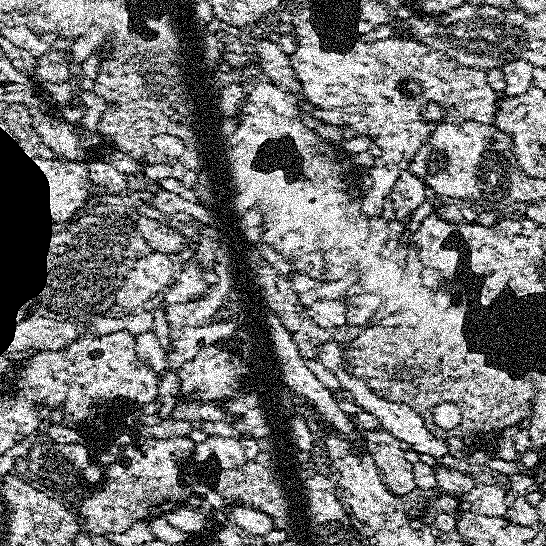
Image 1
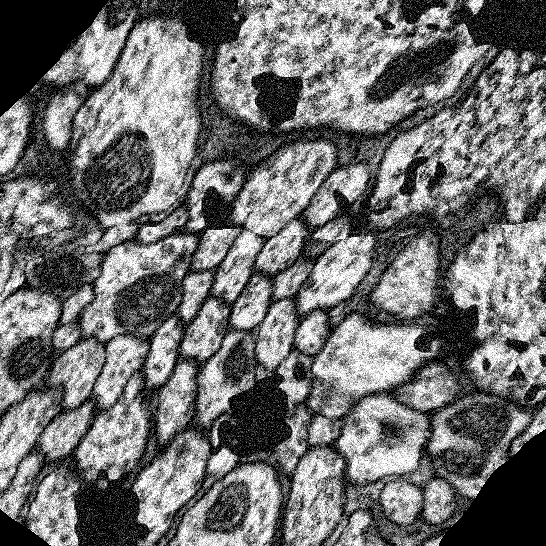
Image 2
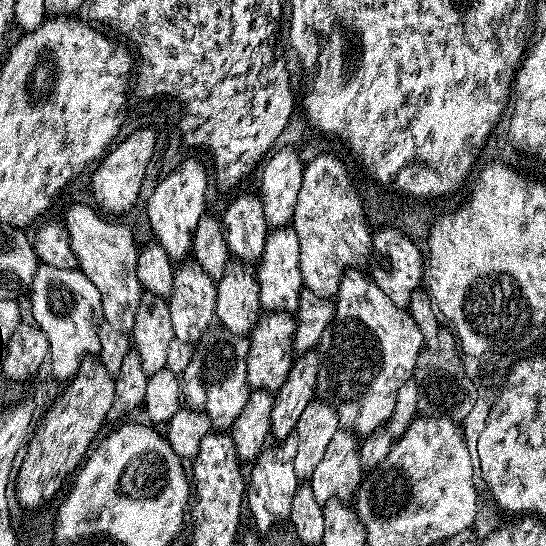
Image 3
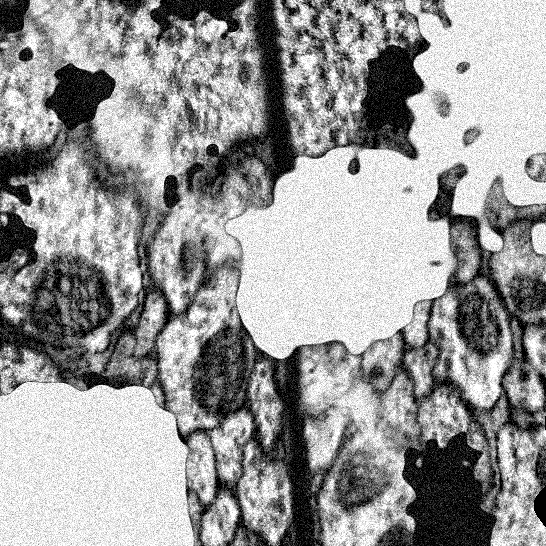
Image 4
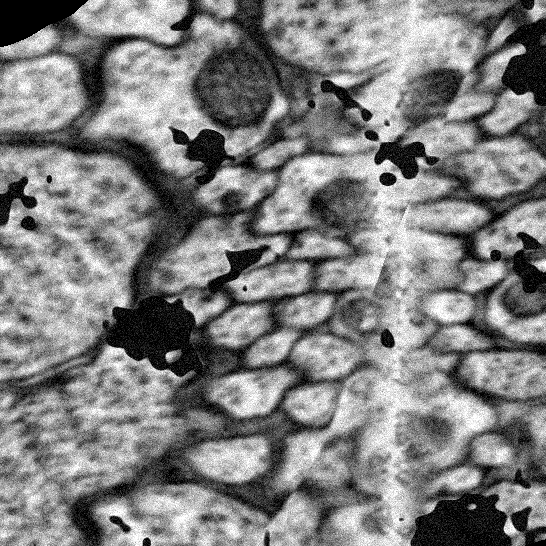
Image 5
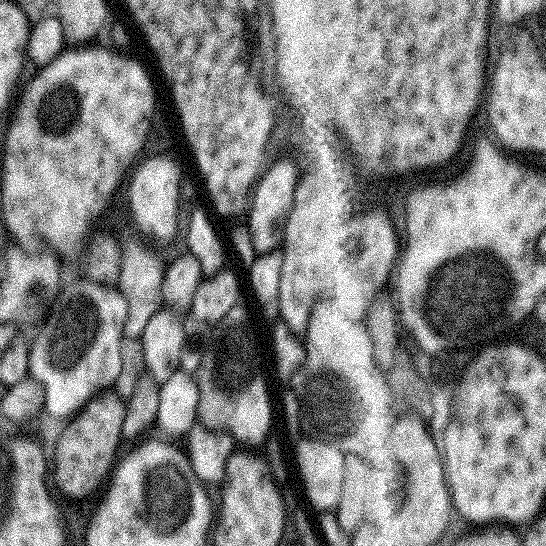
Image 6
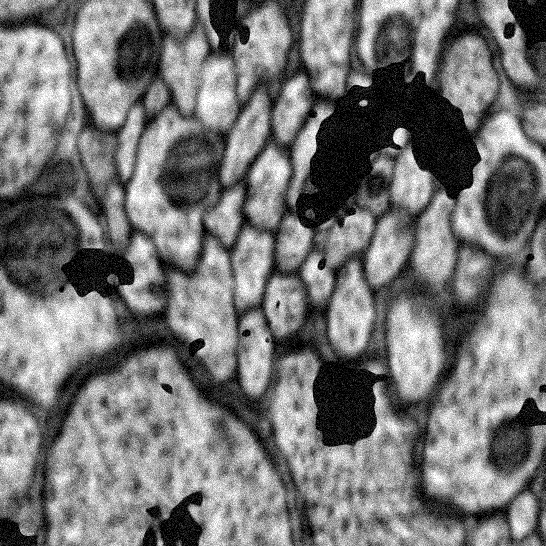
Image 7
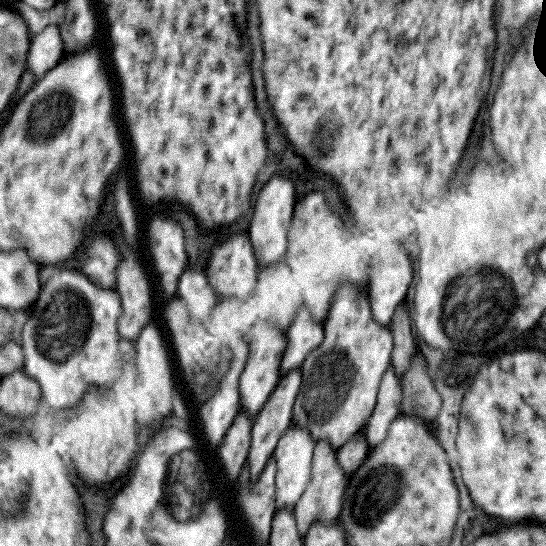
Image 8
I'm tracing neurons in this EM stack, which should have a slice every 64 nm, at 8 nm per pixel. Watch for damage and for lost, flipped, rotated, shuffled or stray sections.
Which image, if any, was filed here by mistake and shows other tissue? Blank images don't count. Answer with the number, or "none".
1

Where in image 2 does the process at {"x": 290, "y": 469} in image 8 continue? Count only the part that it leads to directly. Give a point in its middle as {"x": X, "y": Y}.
{"x": 125, "y": 354}

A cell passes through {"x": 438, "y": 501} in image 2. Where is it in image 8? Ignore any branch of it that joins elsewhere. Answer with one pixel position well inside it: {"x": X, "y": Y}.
{"x": 9, "y": 360}

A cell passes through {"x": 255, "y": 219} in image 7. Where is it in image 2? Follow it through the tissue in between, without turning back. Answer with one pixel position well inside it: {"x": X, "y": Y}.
{"x": 202, "y": 337}

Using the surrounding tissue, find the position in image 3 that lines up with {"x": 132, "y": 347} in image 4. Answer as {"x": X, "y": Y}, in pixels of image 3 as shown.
{"x": 442, "y": 349}

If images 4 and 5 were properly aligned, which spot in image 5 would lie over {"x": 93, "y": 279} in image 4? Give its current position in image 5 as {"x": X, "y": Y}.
{"x": 223, "y": 116}

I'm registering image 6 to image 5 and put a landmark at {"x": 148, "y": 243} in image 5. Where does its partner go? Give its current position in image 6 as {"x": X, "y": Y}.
{"x": 355, "y": 144}

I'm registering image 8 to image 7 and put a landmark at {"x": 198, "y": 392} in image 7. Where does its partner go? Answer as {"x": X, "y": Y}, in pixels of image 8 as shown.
{"x": 341, "y": 182}

